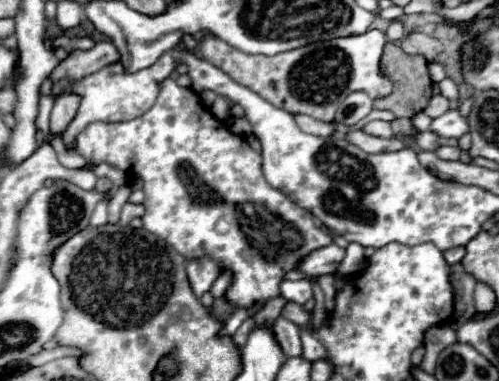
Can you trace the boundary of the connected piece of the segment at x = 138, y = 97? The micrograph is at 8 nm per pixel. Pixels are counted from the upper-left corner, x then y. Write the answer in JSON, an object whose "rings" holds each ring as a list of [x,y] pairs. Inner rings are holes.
{"rings":[[[166,52],[158,58],[158,62],[154,62],[148,68],[142,68],[138,72],[126,72],[122,62],[114,62],[114,64],[104,66],[102,70],[88,74],[82,80],[74,82],[70,86],[70,92],[80,96],[80,106],[78,106],[72,122],[60,134],[64,146],[68,150],[72,150],[76,136],[92,122],[98,122],[98,120],[100,122],[124,122],[124,120],[134,120],[134,118],[142,116],[144,112],[148,112],[152,108],[152,104],[156,102],[156,96],[160,92],[160,84],[172,74],[174,68],[176,68],[176,62],[174,62],[172,54]]]}

